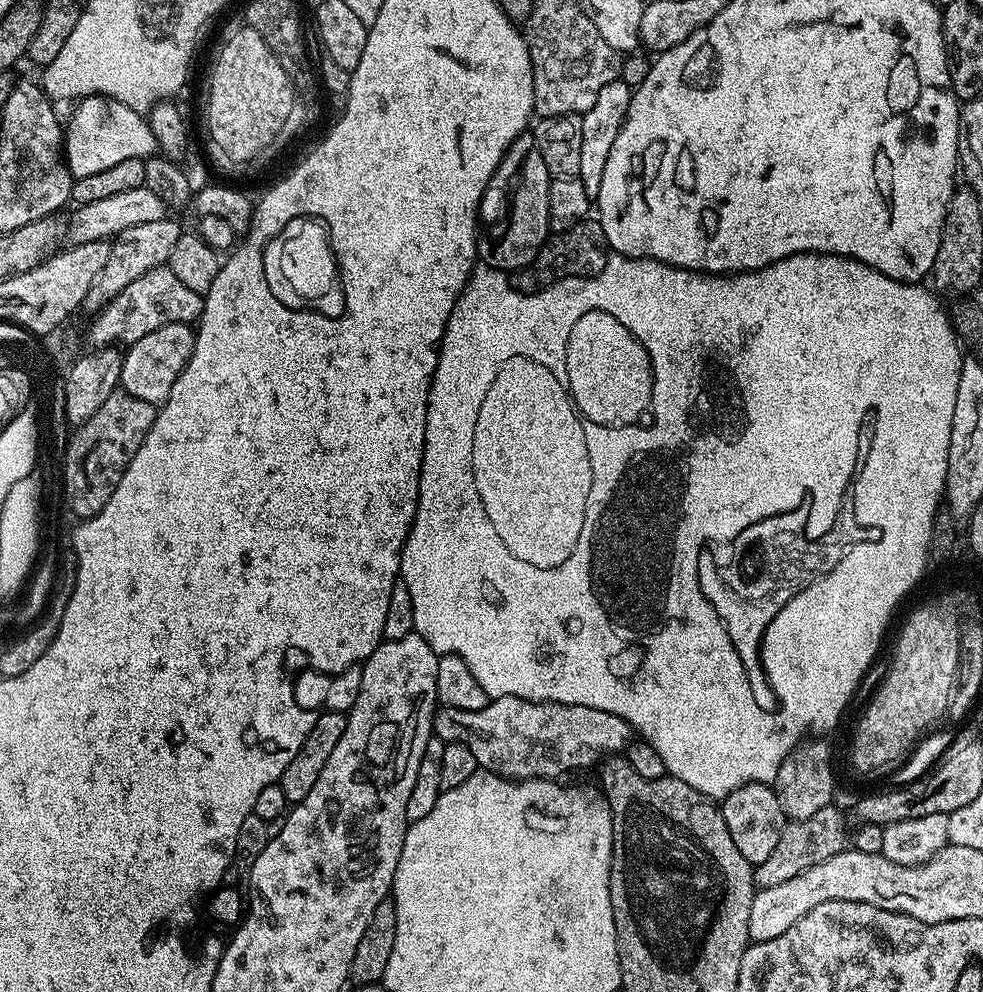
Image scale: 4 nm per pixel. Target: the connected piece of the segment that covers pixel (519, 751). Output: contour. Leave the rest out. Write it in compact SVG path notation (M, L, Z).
M513 696L495 697L482 710L437 707L432 717L432 731L445 744L465 744L483 771L514 781L564 778L575 768L599 765L601 760L623 753L634 736L634 730L625 720L618 718L618 714L606 714L606 710L598 710L591 704L551 704Z

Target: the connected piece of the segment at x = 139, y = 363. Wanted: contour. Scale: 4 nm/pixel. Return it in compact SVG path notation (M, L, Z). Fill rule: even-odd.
M167 324L158 326L158 330L153 330L151 334L146 334L146 338L138 338L138 342L127 345L122 362L122 374L120 375L120 388L129 392L134 398L142 398L142 402L150 402L157 406L162 406L170 398L170 392L174 390L174 382L178 382L178 374L194 354L194 342L196 334L192 324Z

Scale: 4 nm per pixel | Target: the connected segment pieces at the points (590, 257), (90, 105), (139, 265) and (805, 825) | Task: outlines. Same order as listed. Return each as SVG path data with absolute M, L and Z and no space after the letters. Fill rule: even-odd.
M589 218L580 224L575 224L570 230L549 235L542 246L538 258L529 268L522 268L511 277L512 286L519 292L542 292L552 287L567 276L596 276L606 266L610 249L606 242L606 234L602 234L599 219Z
M85 96L75 105L64 128L63 154L76 180L98 174L126 158L144 160L157 151L152 127L141 113L109 96Z
M165 218L158 222L142 222L138 226L130 226L130 230L119 232L111 241L109 261L106 262L106 266L102 268L102 274L98 274L98 278L88 292L87 307L92 307L92 310L103 308L122 290L126 290L126 286L130 286L134 278L142 278L142 274L167 265L170 250L174 250L181 231L182 225L178 221Z
M829 806L818 810L818 814L805 820L794 820L785 823L782 838L778 838L778 846L774 846L774 854L766 858L766 862L755 865L752 883L757 889L778 886L794 874L802 874L802 870L810 870L810 866L818 866L818 862L826 862L826 858L834 858L834 854L845 851L850 840L850 828L844 825L844 816Z

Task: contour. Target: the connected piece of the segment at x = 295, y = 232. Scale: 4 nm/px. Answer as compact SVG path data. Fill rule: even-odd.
M299 216L291 219L284 228L281 239L272 240L272 247L281 246L282 286L292 288L296 298L288 309L312 311L317 315L334 317L344 315L345 294L339 265L336 263L330 229L324 220L316 216Z

